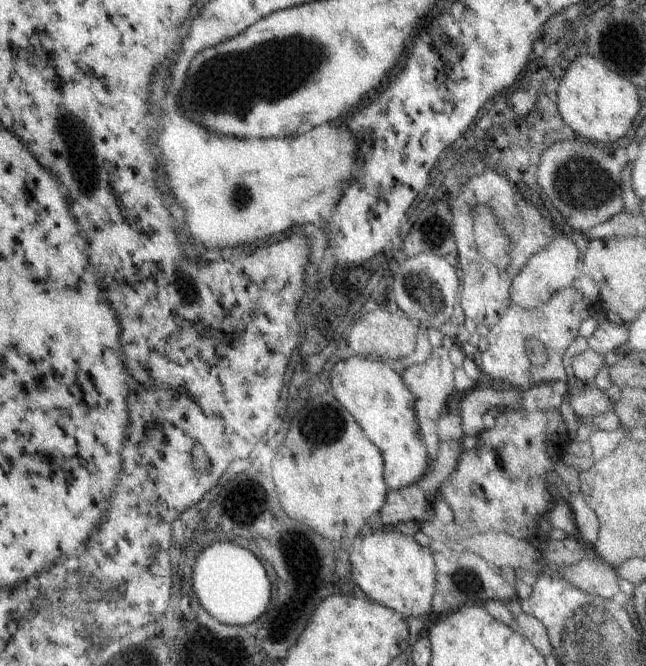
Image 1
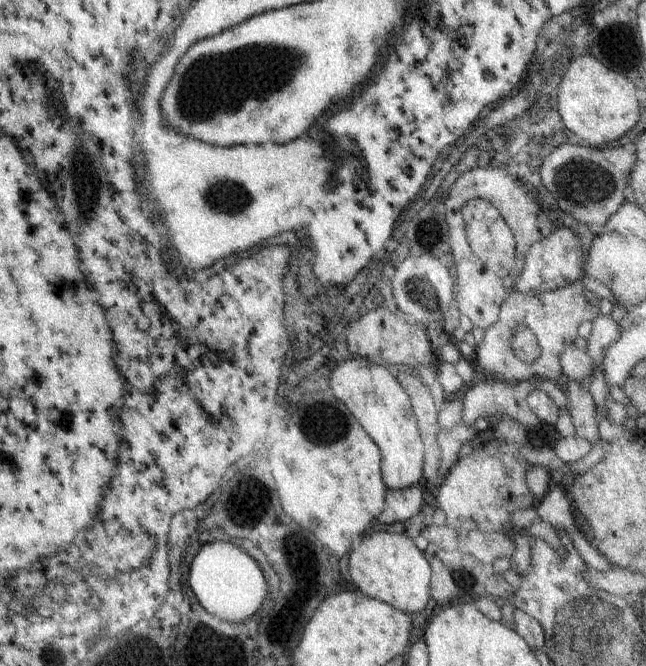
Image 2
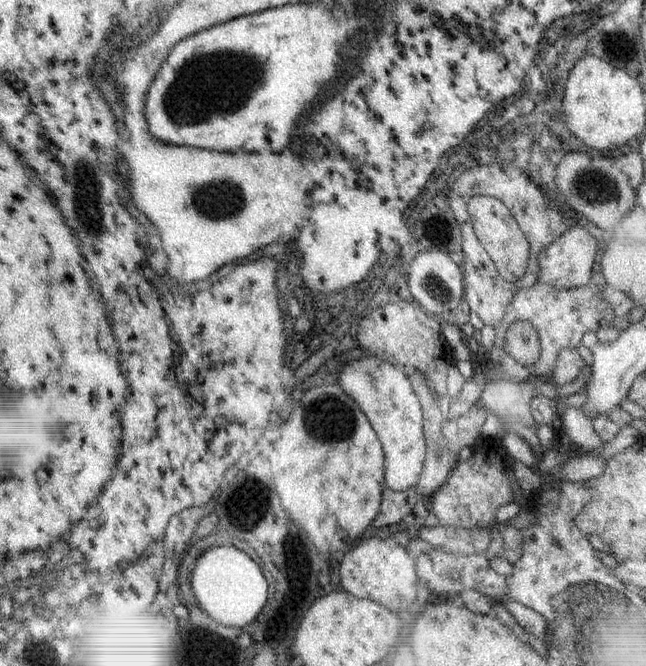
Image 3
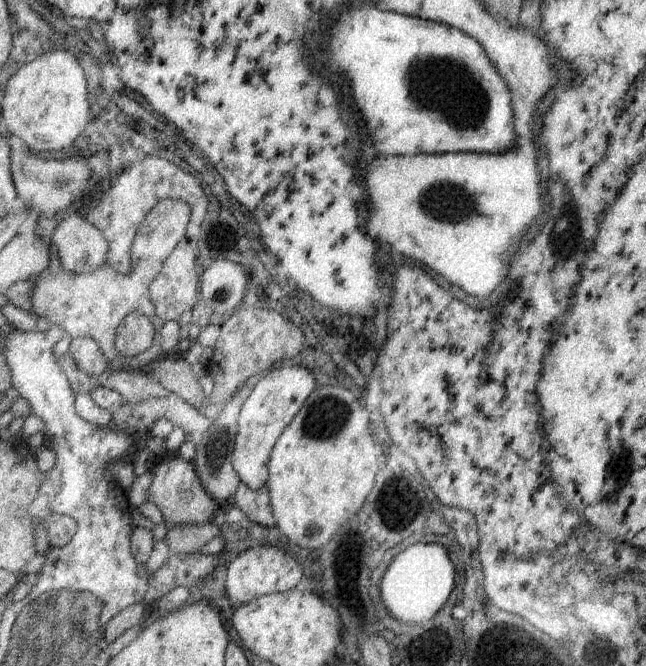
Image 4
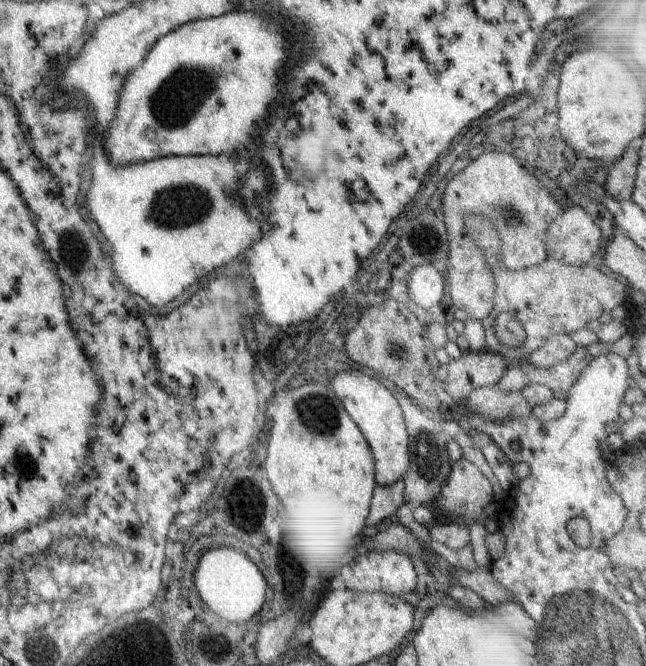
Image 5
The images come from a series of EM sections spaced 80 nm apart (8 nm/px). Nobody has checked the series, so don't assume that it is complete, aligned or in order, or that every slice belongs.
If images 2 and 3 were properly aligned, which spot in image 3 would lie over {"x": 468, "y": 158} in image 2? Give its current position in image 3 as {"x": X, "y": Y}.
{"x": 474, "y": 158}

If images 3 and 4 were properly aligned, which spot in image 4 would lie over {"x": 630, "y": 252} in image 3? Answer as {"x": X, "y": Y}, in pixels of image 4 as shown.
{"x": 25, "y": 245}

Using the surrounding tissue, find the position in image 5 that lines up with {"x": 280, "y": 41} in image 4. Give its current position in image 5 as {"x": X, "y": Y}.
{"x": 365, "y": 41}

